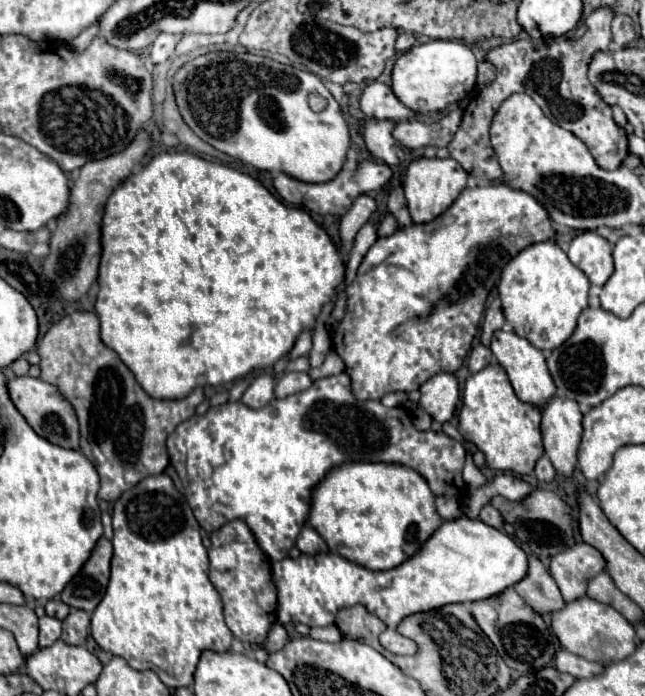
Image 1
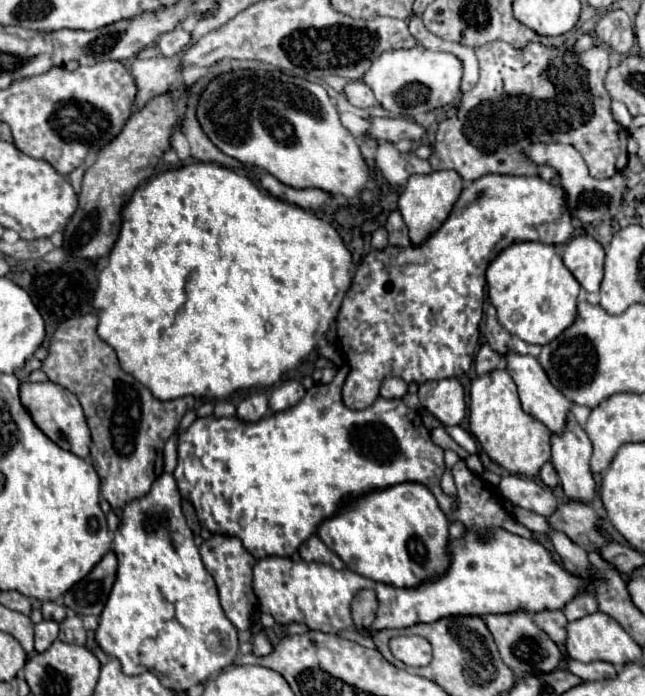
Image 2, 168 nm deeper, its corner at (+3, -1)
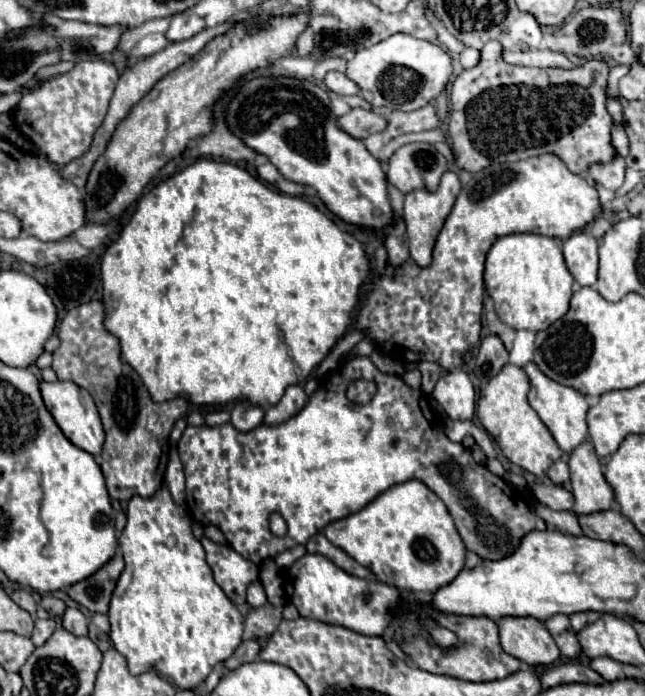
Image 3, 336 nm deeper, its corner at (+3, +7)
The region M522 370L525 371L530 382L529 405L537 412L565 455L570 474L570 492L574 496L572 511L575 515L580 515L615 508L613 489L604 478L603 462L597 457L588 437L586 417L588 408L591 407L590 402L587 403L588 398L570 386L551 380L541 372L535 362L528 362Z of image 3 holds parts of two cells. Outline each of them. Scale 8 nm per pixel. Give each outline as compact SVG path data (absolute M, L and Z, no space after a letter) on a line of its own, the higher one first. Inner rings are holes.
M528 362L525 367L522 367L522 370L525 371L530 382L529 405L537 412L543 424L547 426L564 455L571 454L573 448L589 439L586 417L591 404L590 402L587 403L588 398L570 386L564 386L555 380L551 380L545 373L541 372L535 362Z
M590 439L565 456L574 496L575 515L615 508L613 489L605 481L603 462L597 457Z

